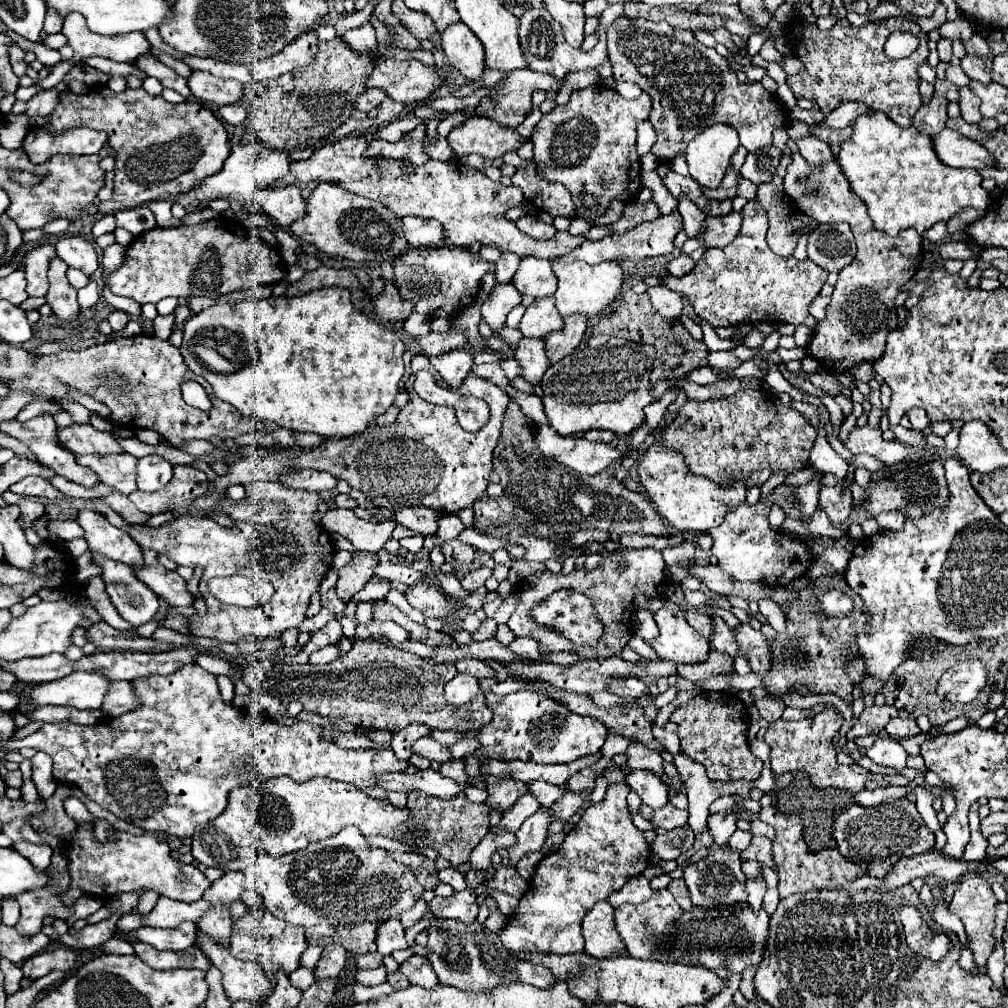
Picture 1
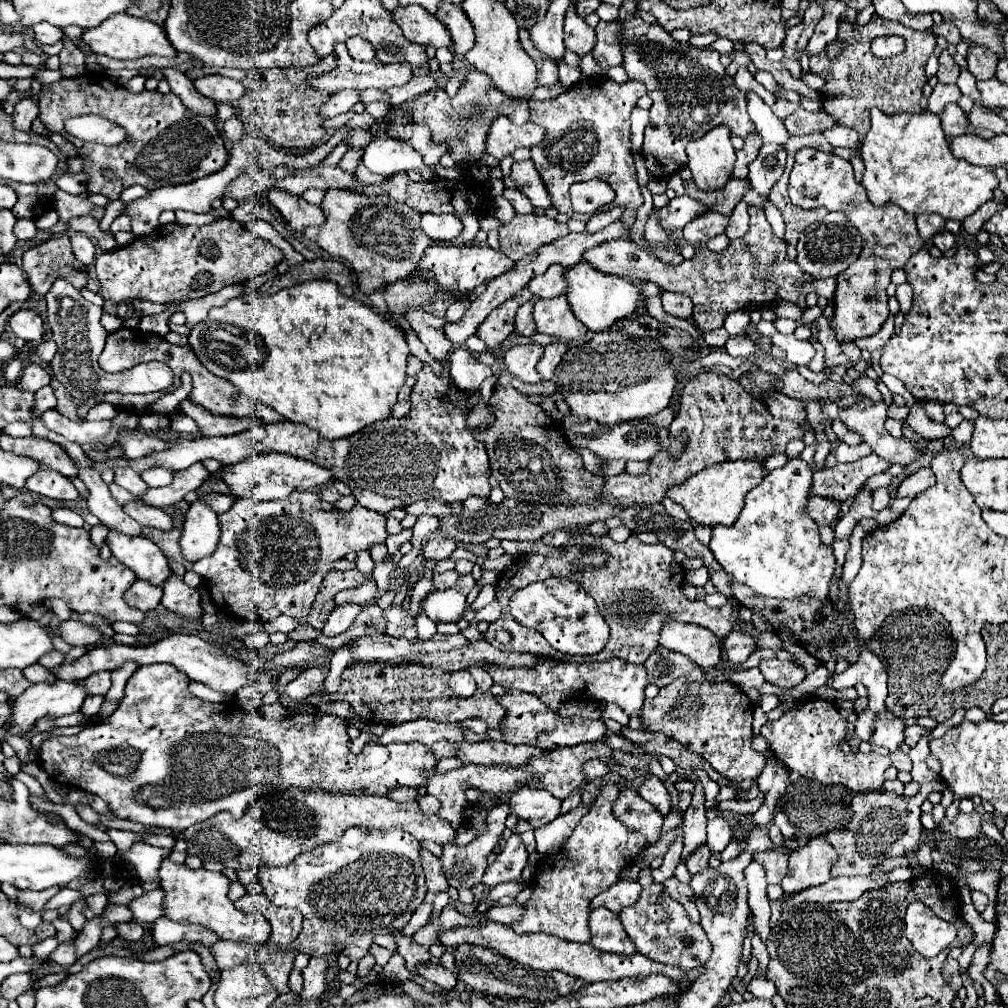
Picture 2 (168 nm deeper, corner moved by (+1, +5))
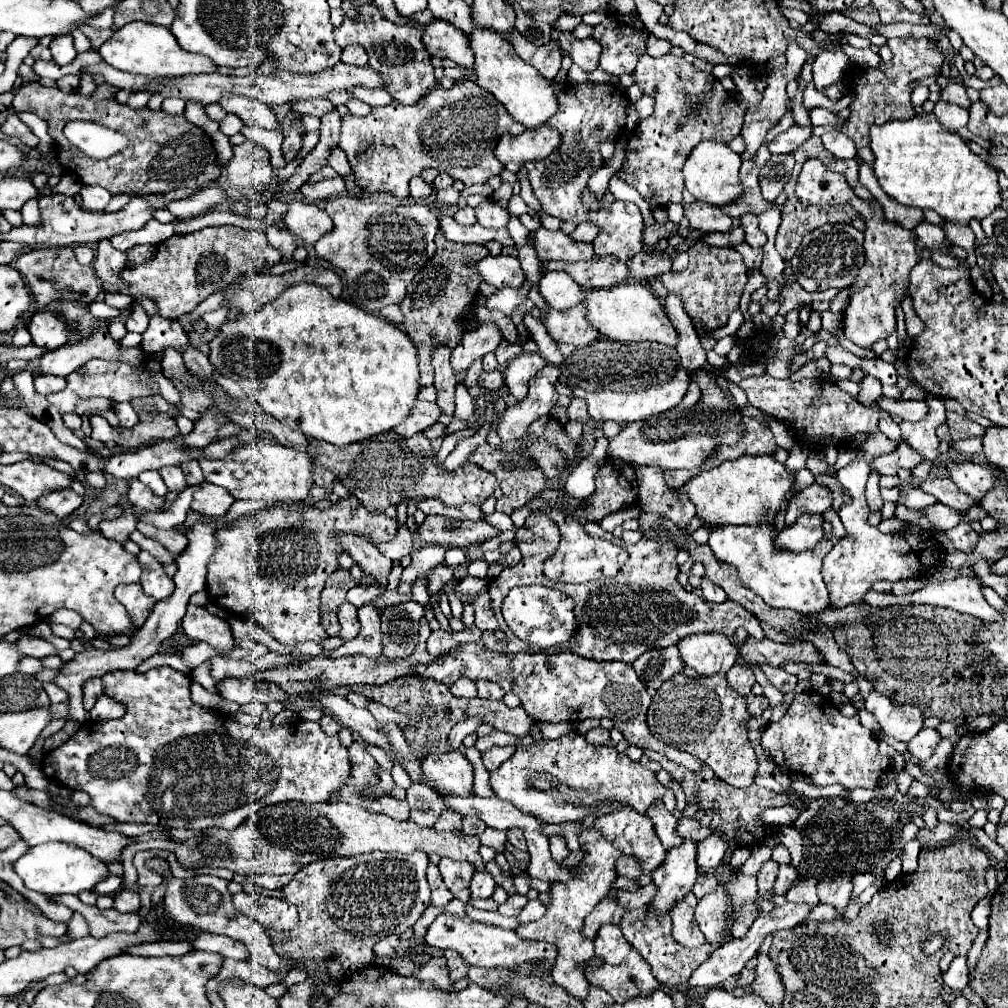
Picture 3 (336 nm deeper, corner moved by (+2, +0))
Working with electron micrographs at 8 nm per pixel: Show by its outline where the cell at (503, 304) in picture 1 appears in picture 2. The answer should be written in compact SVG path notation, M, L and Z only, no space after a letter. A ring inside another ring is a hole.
M525 288L525 291L517 293L515 297L507 299L507 303L499 305L495 311L491 311L491 315L487 315L487 319L479 325L477 335L487 343L489 349L501 345L511 333L513 333L513 319L517 313L517 307L521 303L525 303L532 298L533 294Z

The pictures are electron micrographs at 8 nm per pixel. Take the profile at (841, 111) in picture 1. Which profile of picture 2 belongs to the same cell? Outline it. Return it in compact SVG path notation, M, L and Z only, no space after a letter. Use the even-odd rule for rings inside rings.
M797 109L793 115L785 119L785 127L791 135L811 135L811 133L823 133L825 129L831 129L837 125L837 119L831 117L825 111L809 113L805 109Z

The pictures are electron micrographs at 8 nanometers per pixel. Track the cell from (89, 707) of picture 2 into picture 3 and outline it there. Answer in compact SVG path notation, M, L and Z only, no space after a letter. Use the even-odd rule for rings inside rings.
M106 694L98 698L94 708L90 710L92 720L112 720L112 718L122 718L126 714L126 708L120 702L114 702Z

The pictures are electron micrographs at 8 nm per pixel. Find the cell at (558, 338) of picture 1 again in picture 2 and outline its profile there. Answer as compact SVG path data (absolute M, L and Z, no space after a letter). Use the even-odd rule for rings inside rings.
M555 339L553 343L545 345L545 353L543 353L541 361L537 363L537 371L541 373L543 379L553 377L553 369L557 367L557 363L565 355L565 351L567 351L567 341L563 341L563 339Z

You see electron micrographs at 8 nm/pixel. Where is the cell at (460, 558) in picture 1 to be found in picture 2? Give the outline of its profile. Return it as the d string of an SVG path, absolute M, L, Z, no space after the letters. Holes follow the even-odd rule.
M435 535L431 537L425 547L423 547L423 555L425 559L449 559L451 553L457 549L457 543L453 539L447 539L443 535Z

